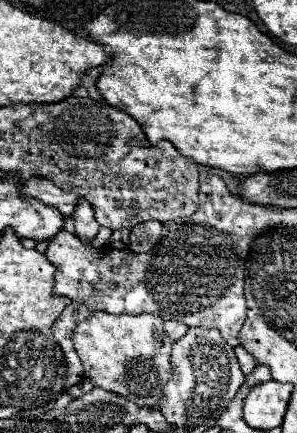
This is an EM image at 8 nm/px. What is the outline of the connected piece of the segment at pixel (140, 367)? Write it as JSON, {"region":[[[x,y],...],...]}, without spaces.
{"region":[[[94,311],[80,321],[72,333],[74,349],[84,365],[84,375],[94,387],[102,387],[132,399],[146,407],[160,407],[162,385],[170,375],[170,337],[160,329],[162,317],[154,313],[142,315],[108,315]]]}

